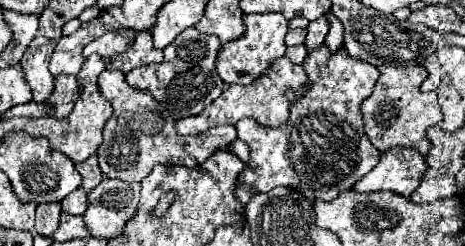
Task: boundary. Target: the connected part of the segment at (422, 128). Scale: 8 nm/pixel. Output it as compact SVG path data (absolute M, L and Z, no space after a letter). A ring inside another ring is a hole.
M422 65L410 67L380 67L380 77L372 95L362 103L364 113L364 131L370 143L380 151L388 151L394 147L416 149L424 157L430 153L428 129L442 121L442 109L438 105L438 97L432 93L422 93L420 85L426 79L426 69Z

